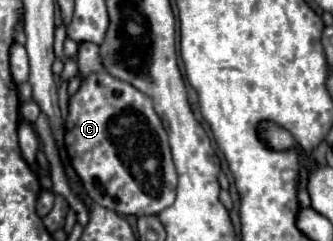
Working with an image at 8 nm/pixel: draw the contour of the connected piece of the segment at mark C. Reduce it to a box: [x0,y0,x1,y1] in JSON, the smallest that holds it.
[67,71,177,215]

